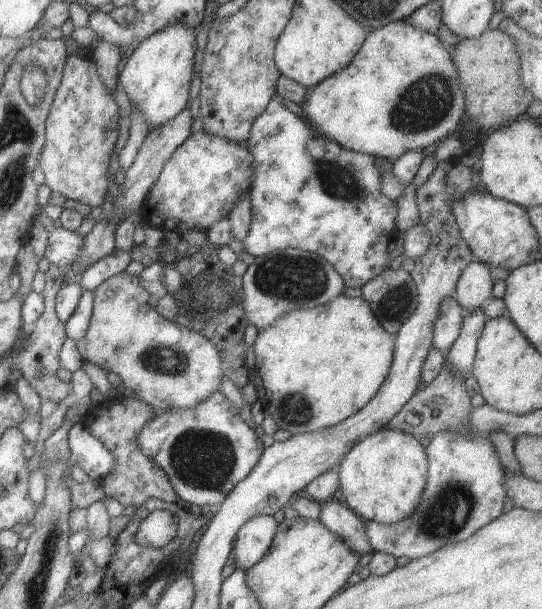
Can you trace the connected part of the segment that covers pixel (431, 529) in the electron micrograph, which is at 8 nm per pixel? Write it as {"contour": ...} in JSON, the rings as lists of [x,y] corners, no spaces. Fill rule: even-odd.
{"contour":[[[438,432],[426,446],[428,478],[414,512],[396,524],[364,521],[368,544],[373,552],[417,559],[447,544],[472,536],[481,526],[502,514],[506,501],[504,469],[498,462],[488,435],[464,432]]]}

